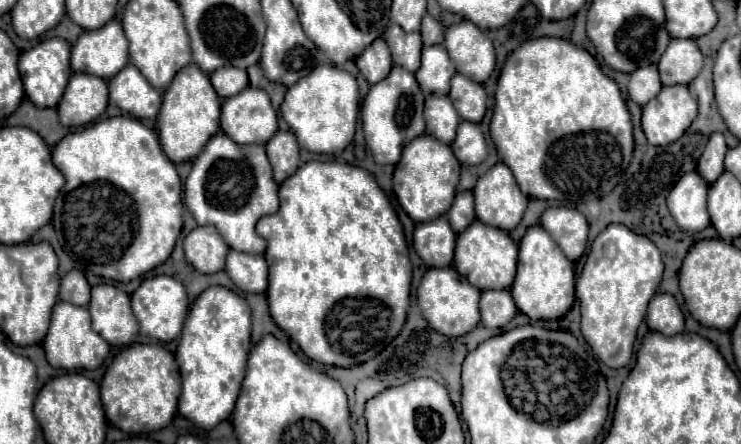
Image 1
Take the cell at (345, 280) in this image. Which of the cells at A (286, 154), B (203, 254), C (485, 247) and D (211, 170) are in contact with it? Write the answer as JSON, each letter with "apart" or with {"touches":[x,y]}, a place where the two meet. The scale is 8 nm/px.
{"A":{"touches":[291,174]},"B":"apart","C":"apart","D":{"touches":[263,216]}}

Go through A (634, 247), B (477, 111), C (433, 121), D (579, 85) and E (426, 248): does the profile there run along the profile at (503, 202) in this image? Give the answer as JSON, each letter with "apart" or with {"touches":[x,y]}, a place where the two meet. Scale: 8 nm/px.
{"A":"apart","B":"apart","C":"apart","D":{"touches":[515,179]},"E":"apart"}

